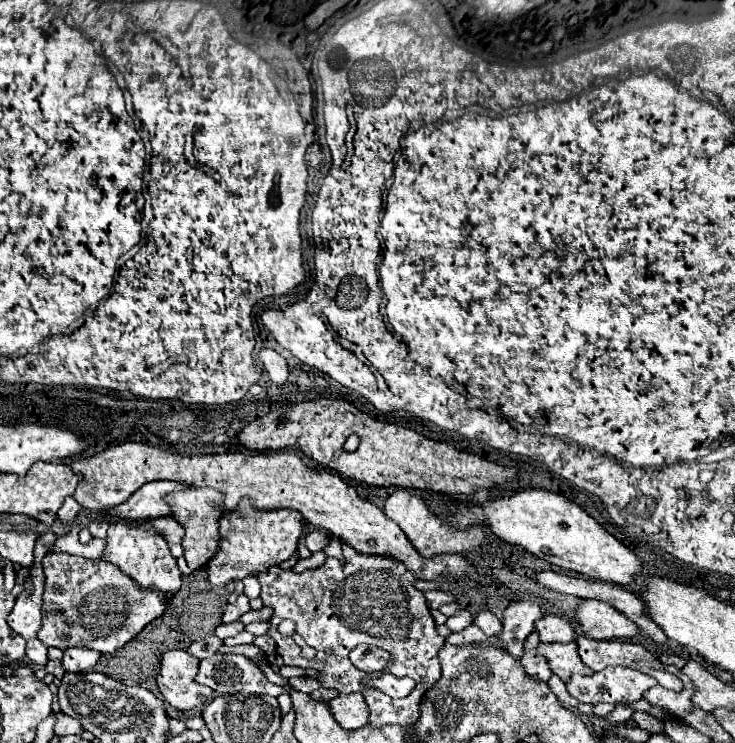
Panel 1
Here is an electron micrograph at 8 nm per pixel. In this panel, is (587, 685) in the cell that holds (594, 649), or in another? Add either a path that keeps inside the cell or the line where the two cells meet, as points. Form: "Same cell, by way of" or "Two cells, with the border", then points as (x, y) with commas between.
Two cells, with the border (592, 672), (596, 673), (597, 671), (602, 671), (603, 669), (614, 666), (623, 666), (624, 668), (644, 670)

